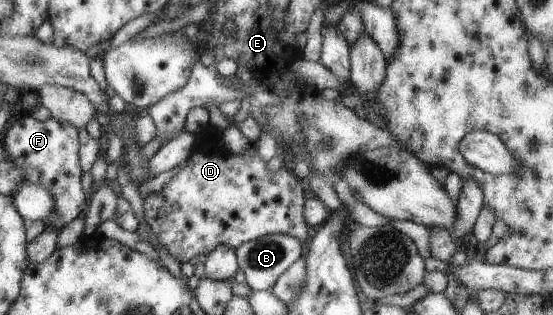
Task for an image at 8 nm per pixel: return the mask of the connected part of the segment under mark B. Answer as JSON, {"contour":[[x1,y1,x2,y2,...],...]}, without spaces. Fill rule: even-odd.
{"contour":[[283,234,264,235,241,244,235,251,239,270,244,272,248,286,254,291,270,290,280,275,304,254,302,244,297,238]]}

